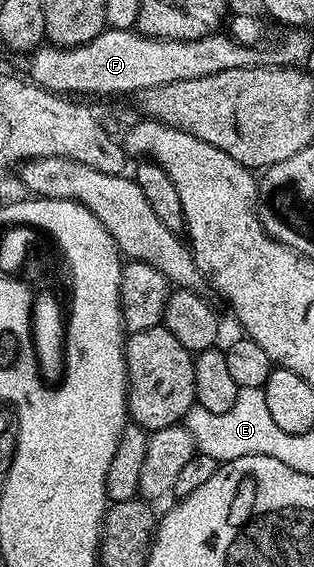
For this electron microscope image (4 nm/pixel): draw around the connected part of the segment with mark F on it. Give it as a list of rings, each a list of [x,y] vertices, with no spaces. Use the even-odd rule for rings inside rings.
[[[108,28],[105,31],[99,32],[94,39],[90,42],[86,42],[82,46],[77,48],[58,48],[55,46],[41,46],[31,53],[30,59],[32,61],[28,64],[28,72],[30,75],[31,83],[35,84],[37,88],[47,88],[49,92],[57,94],[74,94],[70,92],[77,92],[80,96],[116,96],[119,92],[129,92],[129,94],[135,94],[143,90],[144,88],[153,88],[154,86],[162,86],[163,84],[169,84],[170,82],[178,82],[179,80],[189,80],[195,76],[209,76],[215,72],[221,72],[227,68],[246,68],[253,63],[252,55],[254,55],[253,49],[243,48],[242,45],[237,44],[235,40],[229,38],[224,34],[213,34],[211,36],[204,36],[200,40],[162,40],[154,36],[141,36],[135,31],[123,32],[122,30],[114,30]]]

